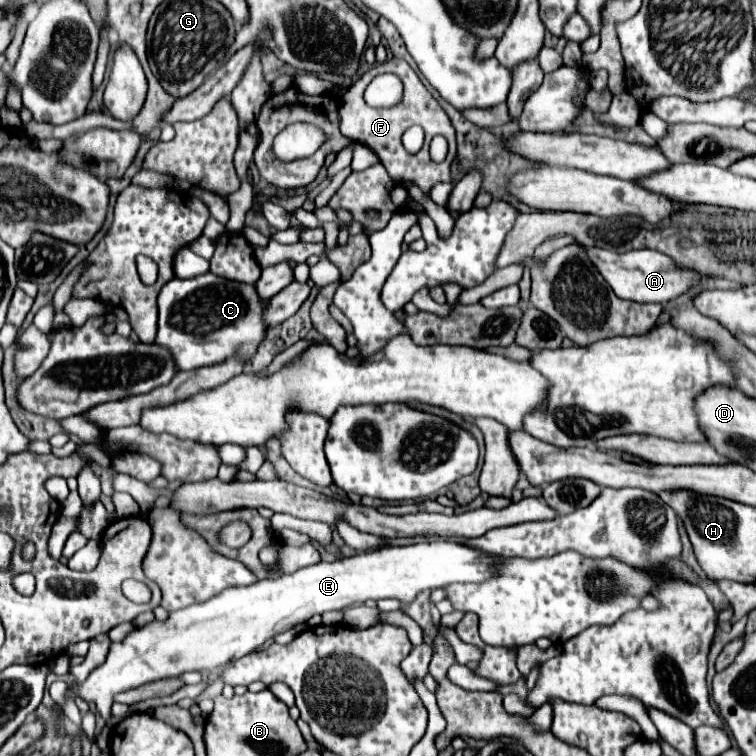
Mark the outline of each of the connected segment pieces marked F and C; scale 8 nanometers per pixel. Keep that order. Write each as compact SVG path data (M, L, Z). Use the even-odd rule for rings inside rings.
M394 59L390 63L374 65L346 93L342 93L342 97L338 101L338 113L340 113L340 131L342 131L342 135L356 141L356 143L362 143L362 145L370 147L372 151L376 151L376 155L380 157L382 165L388 169L388 175L392 175L392 179L400 179L404 183L406 181L416 181L426 197L430 195L430 191L436 183L454 183L454 167L458 163L454 127L452 127L448 115L444 113L444 109L428 93L428 89L422 85L418 75L410 69L410 65L406 61ZM380 73L396 73L400 77L400 81L404 83L404 95L402 95L402 101L398 105L392 105L392 107L370 107L370 105L366 105L364 89ZM412 125L420 125L426 133L424 147L416 155L406 153L406 149L402 147L402 141L400 141L402 133ZM434 135L444 135L448 139L448 145L450 145L448 157L442 163L434 163L430 159L430 153L428 153L430 141L432 141Z
M210 271L204 275L190 277L190 279L174 277L162 287L158 295L158 335L154 343L170 351L178 371L214 367L228 359L238 359L242 365L246 365L256 355L260 343L266 339L266 331L268 331L268 325L264 321L266 305L268 301L260 299L254 285L230 281Z

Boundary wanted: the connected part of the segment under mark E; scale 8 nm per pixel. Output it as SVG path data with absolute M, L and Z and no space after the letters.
M438 539L438 541L408 545L408 547L384 547L376 551L364 551L354 557L336 559L332 563L322 561L322 563L304 567L292 575L284 575L280 579L256 581L248 587L228 587L204 603L196 603L192 607L170 613L170 617L164 623L156 625L156 621L152 621L150 625L138 627L136 631L132 631L122 643L112 643L106 663L94 669L82 685L70 687L66 697L72 699L74 695L80 695L88 703L96 703L98 709L102 709L102 717L108 721L112 717L110 707L112 707L112 697L116 693L128 691L132 687L138 687L138 685L144 685L156 679L180 677L186 671L214 669L214 667L232 663L234 659L240 659L252 653L254 649L264 645L274 635L284 633L298 623L306 623L312 615L322 615L326 611L342 611L350 605L360 605L368 599L386 599L386 597L398 599L404 607L404 605L410 605L422 591L434 591L438 587L446 587L452 583L484 583L496 575L498 575L496 555L466 547L462 543Z

